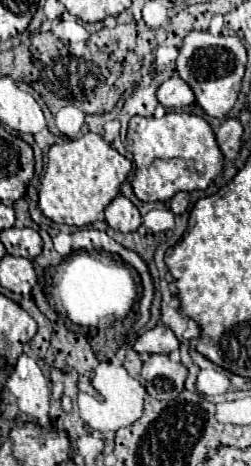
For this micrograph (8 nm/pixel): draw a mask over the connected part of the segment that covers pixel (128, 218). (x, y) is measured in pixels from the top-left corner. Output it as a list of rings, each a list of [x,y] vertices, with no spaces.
[[[119,194],[107,208],[105,208],[105,222],[119,232],[133,232],[141,226],[141,214],[137,206]]]

